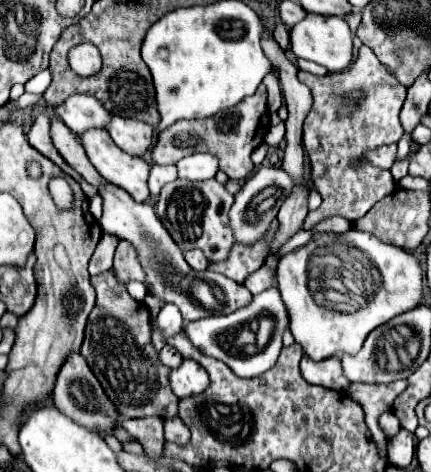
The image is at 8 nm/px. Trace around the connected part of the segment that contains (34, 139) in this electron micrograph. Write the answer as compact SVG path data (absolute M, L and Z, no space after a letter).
M46 113L38 115L27 134L28 143L30 143L36 151L40 151L44 157L48 157L50 161L54 161L54 163L64 171L64 173L68 173L70 177L74 177L74 179L80 183L82 191L84 191L88 197L96 195L96 193L98 193L98 191L96 191L96 187L92 187L88 181L84 181L84 179L82 179L76 171L72 171L72 169L70 169L70 165L60 157L60 153L58 153L58 151L56 151L56 147L52 145L52 139L50 139L48 129L50 129L50 119L48 119L48 115L46 115Z

